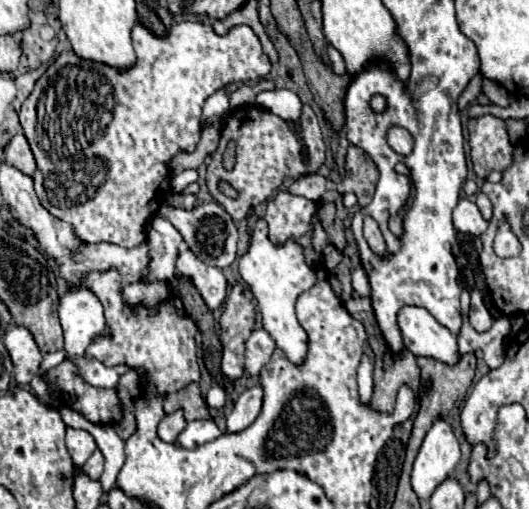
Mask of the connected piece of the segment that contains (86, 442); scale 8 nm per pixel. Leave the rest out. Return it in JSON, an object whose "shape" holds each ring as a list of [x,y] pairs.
{"shape":[[[67,428],[67,436],[65,436],[65,444],[67,450],[71,454],[71,460],[75,466],[81,466],[87,462],[87,458],[95,452],[95,440],[89,432],[85,430],[75,430],[75,428]]]}

